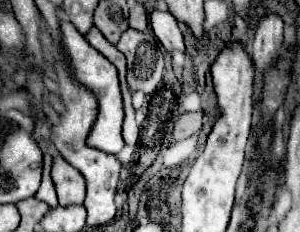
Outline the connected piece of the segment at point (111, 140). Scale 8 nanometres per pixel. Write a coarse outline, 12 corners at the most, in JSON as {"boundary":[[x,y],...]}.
{"boundary":[[64,16],[72,78],[90,90],[98,116],[86,144],[124,148],[124,110],[116,68]]}

